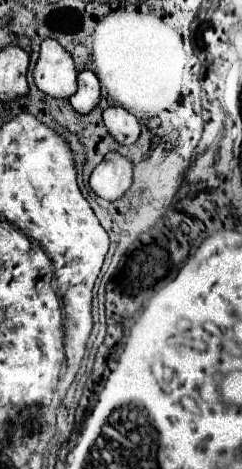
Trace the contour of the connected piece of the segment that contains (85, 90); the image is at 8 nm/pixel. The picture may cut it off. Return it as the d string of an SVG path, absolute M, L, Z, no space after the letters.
M92 71L78 73L78 91L72 95L70 105L76 113L86 115L100 103L100 81Z

